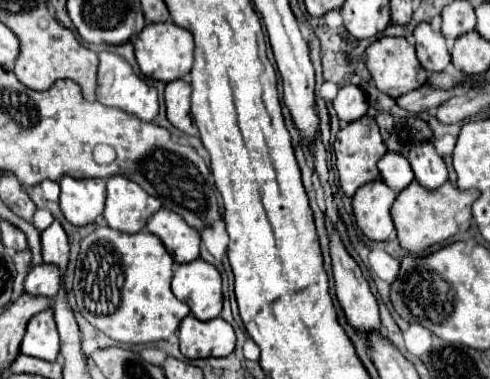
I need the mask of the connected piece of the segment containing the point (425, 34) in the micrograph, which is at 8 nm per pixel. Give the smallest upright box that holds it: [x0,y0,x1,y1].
[414,23,450,71]

